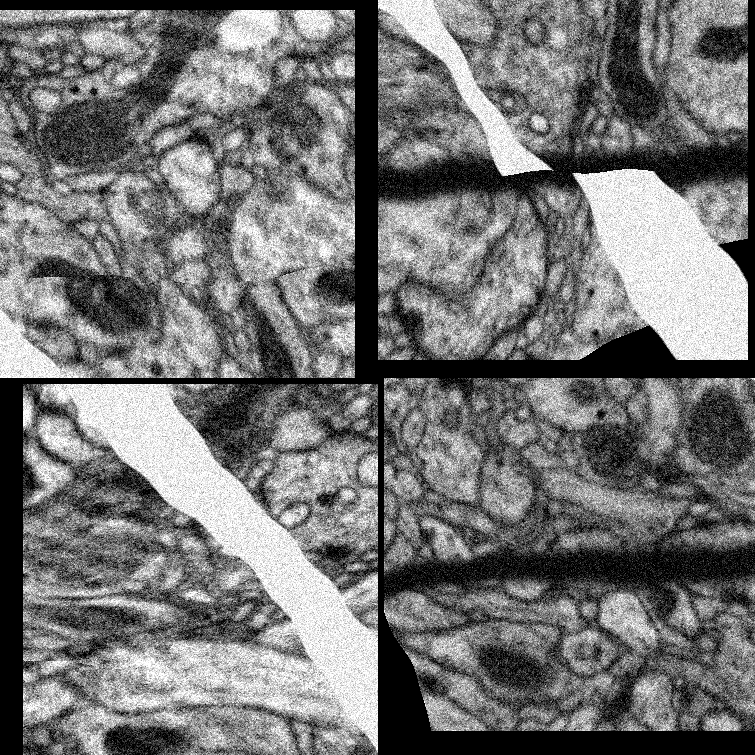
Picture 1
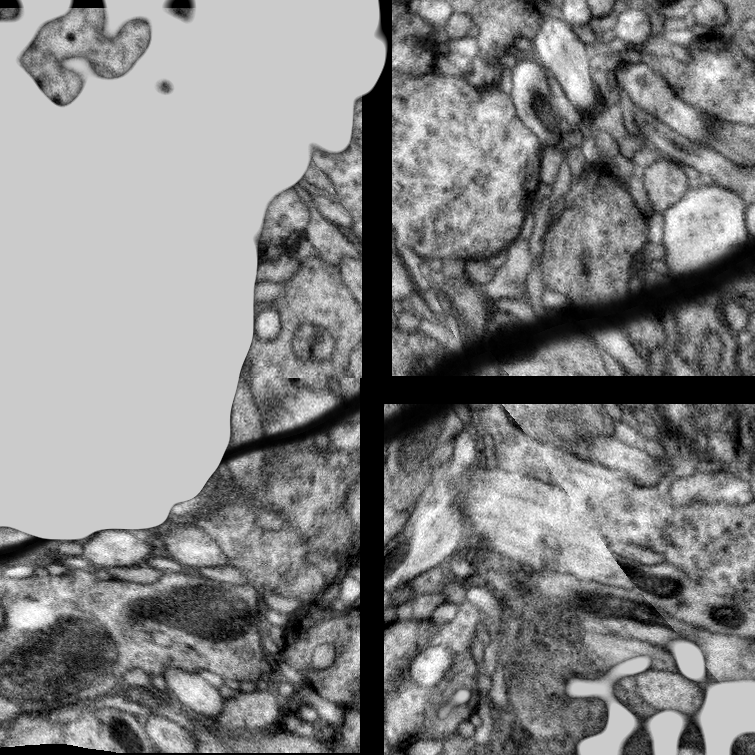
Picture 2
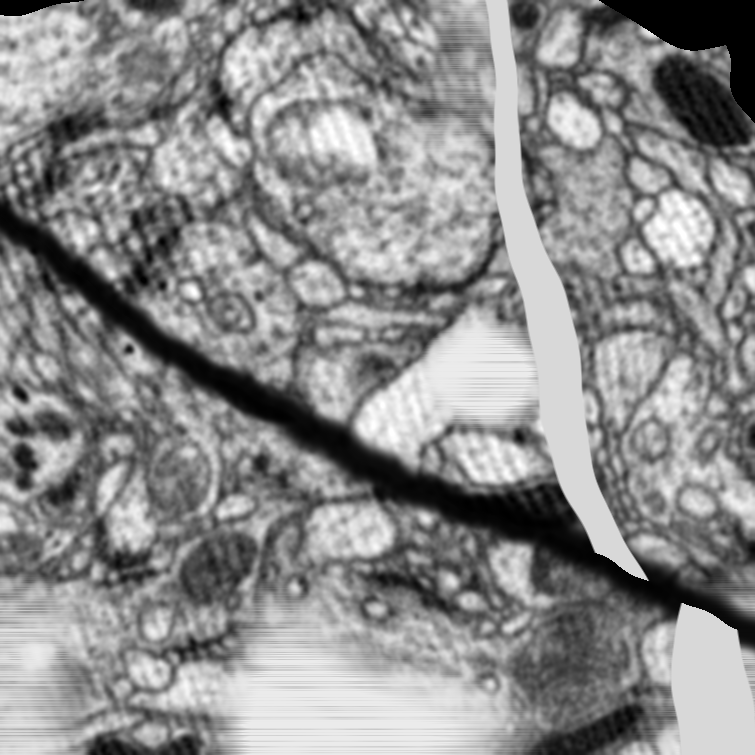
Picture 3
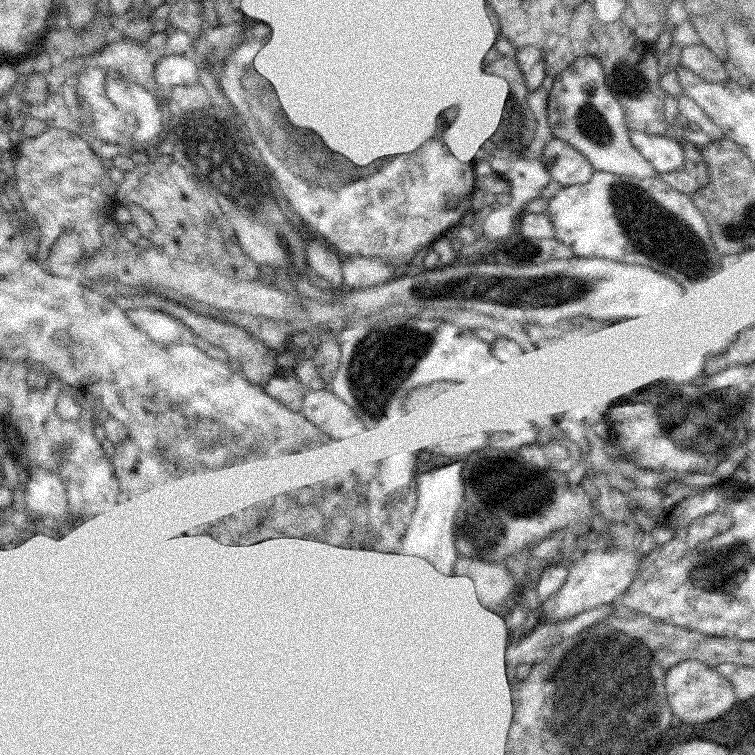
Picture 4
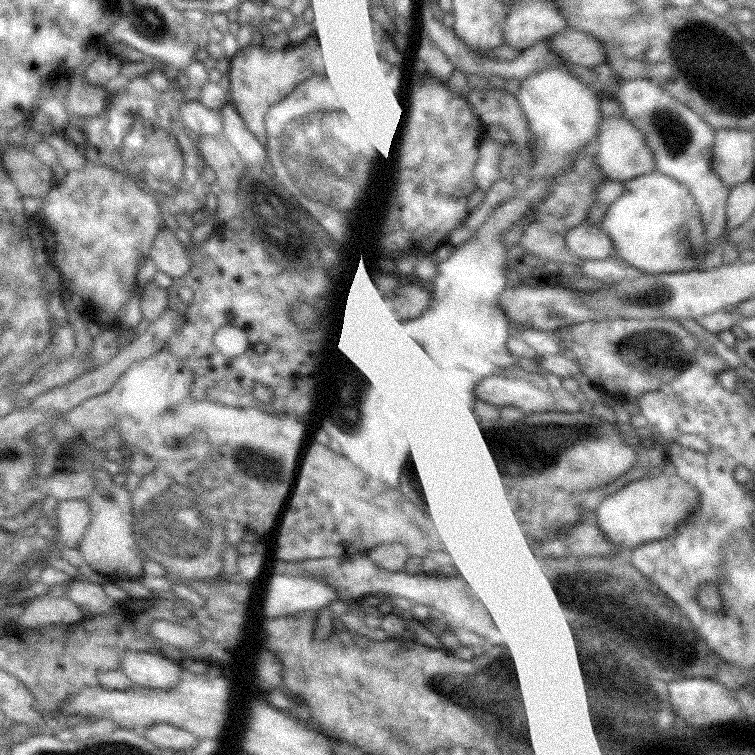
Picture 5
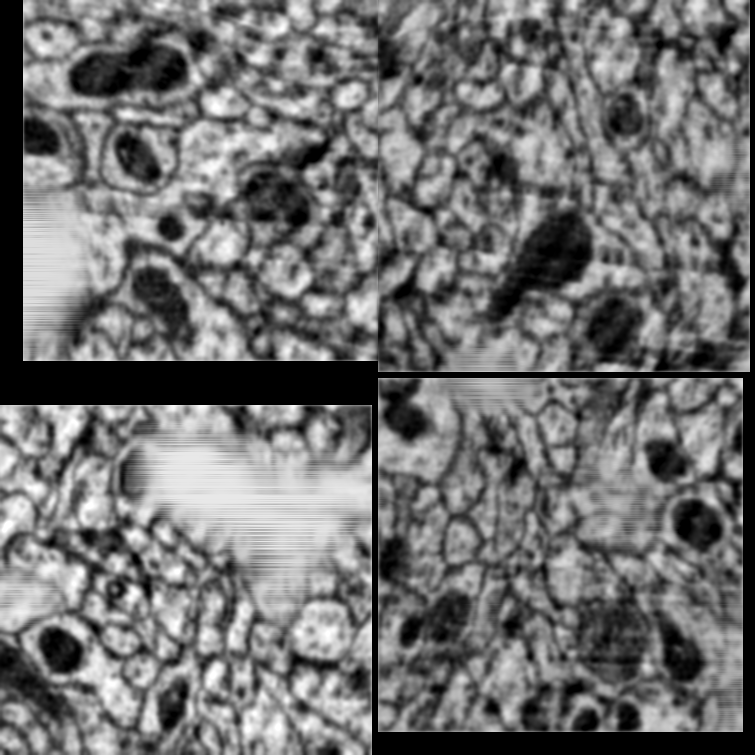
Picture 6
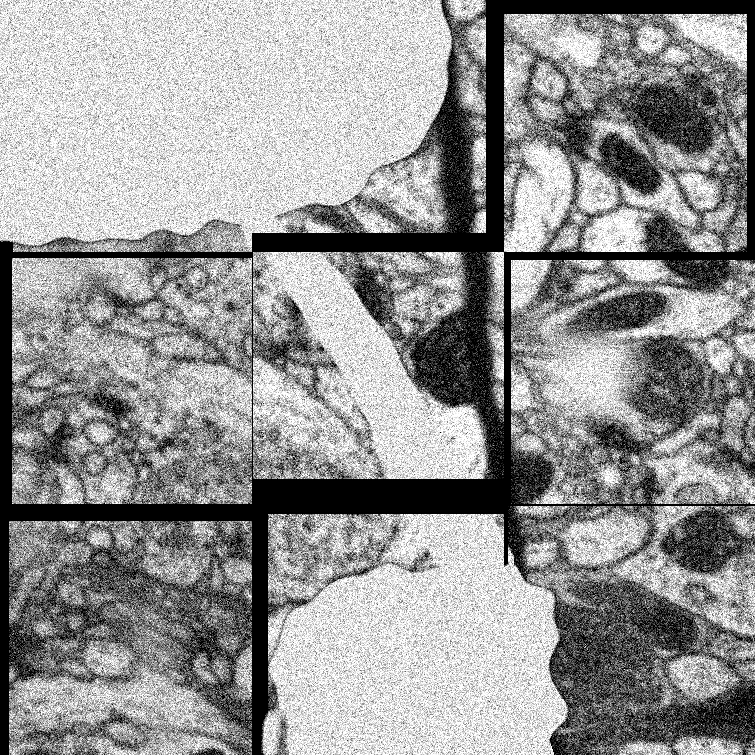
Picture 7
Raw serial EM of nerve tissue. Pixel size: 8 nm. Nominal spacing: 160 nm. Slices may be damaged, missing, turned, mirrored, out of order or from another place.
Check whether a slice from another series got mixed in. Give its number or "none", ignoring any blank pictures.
6

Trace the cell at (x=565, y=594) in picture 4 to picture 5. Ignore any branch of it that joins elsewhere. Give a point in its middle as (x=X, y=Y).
(x=648, y=508)

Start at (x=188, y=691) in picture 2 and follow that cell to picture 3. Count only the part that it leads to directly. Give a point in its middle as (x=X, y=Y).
(x=144, y=671)

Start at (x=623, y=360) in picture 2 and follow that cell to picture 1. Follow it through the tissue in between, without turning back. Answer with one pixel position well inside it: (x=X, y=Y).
(x=520, y=434)

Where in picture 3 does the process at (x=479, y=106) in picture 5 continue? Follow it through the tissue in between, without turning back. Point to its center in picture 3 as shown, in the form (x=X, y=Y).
(x=591, y=222)

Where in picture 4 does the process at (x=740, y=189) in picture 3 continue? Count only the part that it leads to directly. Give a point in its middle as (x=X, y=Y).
(x=664, y=154)

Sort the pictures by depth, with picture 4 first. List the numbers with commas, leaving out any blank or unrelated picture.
4, 7, 5, 3, 1, 2

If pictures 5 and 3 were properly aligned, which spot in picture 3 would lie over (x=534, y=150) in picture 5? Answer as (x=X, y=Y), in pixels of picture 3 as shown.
(x=564, y=176)

